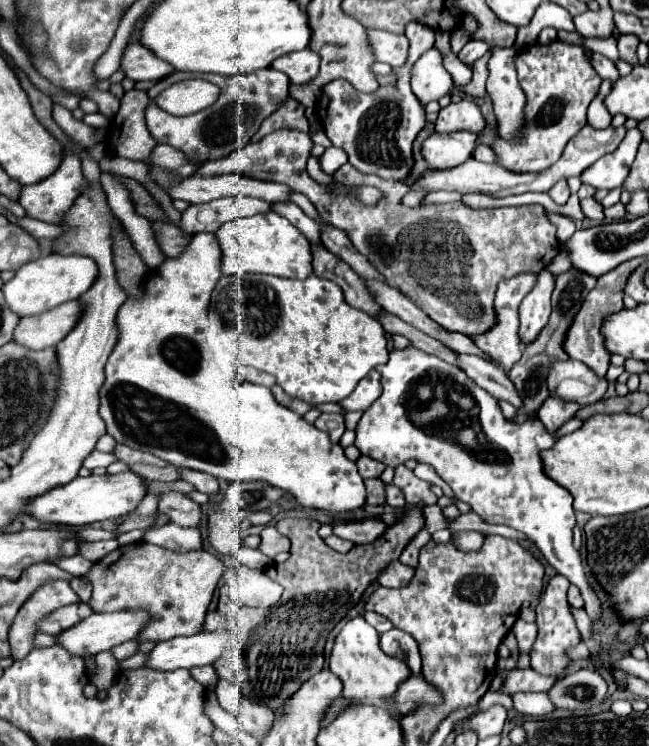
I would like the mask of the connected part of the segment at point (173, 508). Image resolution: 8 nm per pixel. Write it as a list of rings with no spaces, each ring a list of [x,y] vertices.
[[[164,491],[160,495],[158,511],[170,515],[170,521],[178,525],[198,527],[198,521],[200,521],[200,505],[178,491]]]

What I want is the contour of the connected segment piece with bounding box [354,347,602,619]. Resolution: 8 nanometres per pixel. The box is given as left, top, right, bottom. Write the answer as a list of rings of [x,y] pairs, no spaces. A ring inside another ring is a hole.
[[[416,347],[408,349],[392,349],[388,363],[376,367],[382,375],[382,397],[364,411],[358,427],[356,427],[356,447],[362,455],[368,455],[376,461],[382,461],[388,467],[398,467],[406,463],[408,459],[416,459],[418,463],[431,465],[436,473],[450,485],[454,495],[468,503],[472,511],[476,511],[486,523],[498,523],[508,525],[518,531],[522,531],[528,539],[532,539],[546,561],[564,577],[570,579],[570,583],[578,585],[582,591],[582,597],[586,601],[584,609],[590,615],[590,619],[598,619],[602,615],[600,601],[594,595],[594,591],[588,585],[586,571],[582,567],[578,551],[572,547],[572,527],[576,525],[576,513],[572,509],[572,495],[564,491],[556,481],[548,479],[544,475],[540,453],[554,445],[554,439],[548,435],[540,419],[526,419],[524,423],[510,423],[504,419],[500,403],[496,397],[488,395],[480,385],[472,383],[464,371],[458,367],[428,355]],[[428,425],[442,425],[442,438],[434,437]],[[474,439],[474,449],[468,449],[466,443]]]

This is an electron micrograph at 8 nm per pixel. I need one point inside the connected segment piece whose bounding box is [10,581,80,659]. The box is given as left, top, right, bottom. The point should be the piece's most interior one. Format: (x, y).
(54, 594)

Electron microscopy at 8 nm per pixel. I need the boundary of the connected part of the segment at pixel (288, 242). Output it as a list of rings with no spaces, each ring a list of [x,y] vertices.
[[[278,213],[254,215],[224,223],[216,237],[222,247],[222,273],[244,275],[244,273],[266,273],[286,279],[306,279],[312,275],[312,251],[310,243],[288,219]]]

